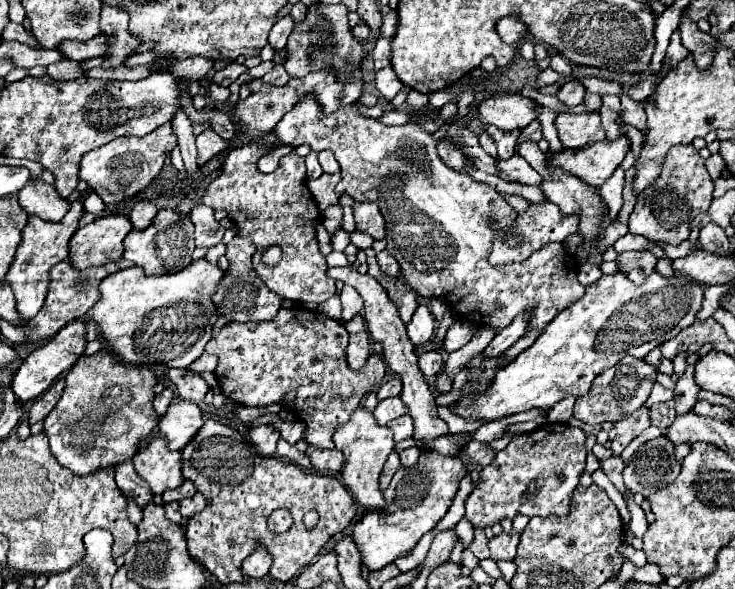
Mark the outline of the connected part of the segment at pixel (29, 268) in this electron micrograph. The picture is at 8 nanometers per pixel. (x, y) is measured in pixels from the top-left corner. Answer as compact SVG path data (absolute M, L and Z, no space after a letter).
M78 199L72 203L70 211L64 215L64 219L60 223L50 223L50 221L42 221L38 217L30 217L28 225L24 227L22 243L2 281L2 285L8 285L14 291L16 311L22 321L30 321L42 309L44 299L46 299L46 287L48 287L48 271L50 271L50 267L54 267L56 263L60 263L68 257L68 239L76 231L78 219L82 217L82 213L84 213L84 205L82 205L82 199Z

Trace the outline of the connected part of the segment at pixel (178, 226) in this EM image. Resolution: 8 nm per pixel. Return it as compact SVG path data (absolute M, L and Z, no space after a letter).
M160 209L158 215L154 217L154 223L150 223L148 229L144 231L132 229L124 239L124 259L130 259L134 265L142 267L146 275L168 275L168 273L182 271L192 263L192 255L190 255L192 251L194 251L194 223L190 221L188 215L180 215L172 209Z

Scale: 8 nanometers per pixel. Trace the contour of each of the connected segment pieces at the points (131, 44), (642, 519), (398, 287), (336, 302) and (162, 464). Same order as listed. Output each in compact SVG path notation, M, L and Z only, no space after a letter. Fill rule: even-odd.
M104 5L102 17L100 17L100 27L102 27L102 33L108 35L108 43L110 43L110 51L108 51L102 67L106 67L106 69L120 67L122 61L128 55L132 55L134 49L138 47L138 39L132 37L132 33L128 31L128 13L118 7Z
M630 497L628 511L630 511L630 529L632 529L634 537L642 539L644 533L646 533L646 529L648 529L648 521L646 521L646 515L644 515L642 507L634 503L634 497Z
M364 249L364 251L368 253L368 275L380 281L380 285L386 289L386 293L390 295L390 299L398 307L402 321L408 323L412 313L414 313L414 309L418 307L418 295L402 279L394 279L394 277L384 275L380 271L378 263L376 263L376 255L374 255L372 249Z
M334 295L334 297L330 297L328 301L324 301L320 307L320 311L324 313L324 315L328 315L328 317L332 317L332 319L342 319L342 307L340 301L340 295ZM328 305L328 307L326 307Z
M156 437L148 447L138 449L132 461L138 477L150 481L150 489L154 495L176 489L184 481L180 471L182 457L178 451L170 451L162 437Z

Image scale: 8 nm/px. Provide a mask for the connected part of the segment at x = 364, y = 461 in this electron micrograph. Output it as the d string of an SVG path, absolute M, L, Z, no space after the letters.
M358 407L352 413L350 421L346 425L338 427L338 431L334 435L334 443L336 443L336 449L344 453L344 467L340 471L340 479L346 485L346 489L350 491L350 495L356 499L358 507L362 507L366 511L384 509L388 503L386 503L382 491L378 489L378 477L382 473L382 467L384 467L388 455L394 449L392 429L380 427L372 413L368 413L364 407Z

